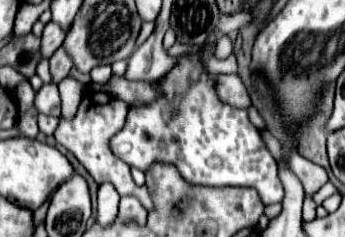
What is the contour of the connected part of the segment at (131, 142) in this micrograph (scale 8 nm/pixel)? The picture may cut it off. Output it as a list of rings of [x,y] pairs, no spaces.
[[[210,35],[210,39],[206,41],[204,49],[200,49],[196,55],[178,57],[176,65],[158,81],[158,93],[160,93],[160,97],[156,97],[154,101],[148,101],[148,103],[136,101],[136,103],[130,105],[130,111],[128,111],[128,117],[126,117],[126,125],[122,127],[122,131],[118,131],[118,133],[110,139],[110,149],[114,151],[114,155],[116,155],[118,159],[122,159],[122,161],[128,163],[130,167],[136,167],[136,169],[140,169],[140,171],[144,171],[144,173],[148,173],[148,169],[150,169],[154,163],[170,163],[170,165],[176,165],[176,167],[178,167],[182,179],[186,179],[190,185],[204,185],[204,187],[252,187],[252,189],[256,189],[256,191],[260,193],[260,199],[262,199],[264,205],[282,203],[282,199],[284,199],[284,187],[282,187],[282,181],[280,181],[280,177],[278,177],[278,165],[276,165],[274,157],[270,155],[270,151],[266,149],[266,145],[264,145],[264,141],[262,141],[258,129],[250,123],[248,111],[246,111],[246,109],[238,109],[238,107],[230,107],[228,103],[224,103],[224,101],[218,97],[218,91],[216,91],[216,75],[210,75],[210,73],[206,71],[206,55],[208,55],[208,53],[210,53],[210,55],[214,53],[214,51],[212,51],[214,45],[216,45],[216,37]]]

